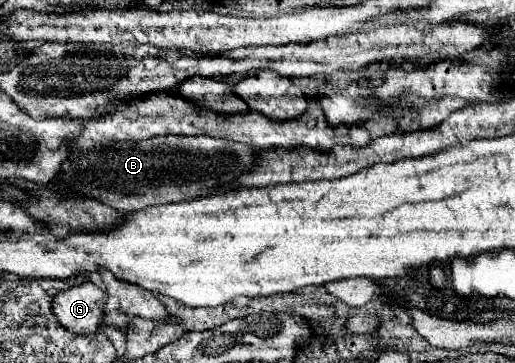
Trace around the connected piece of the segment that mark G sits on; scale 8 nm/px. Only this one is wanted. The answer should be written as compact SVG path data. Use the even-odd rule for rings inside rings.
M86 281L52 297L52 313L64 329L76 335L90 335L98 329L106 299L108 295L100 287Z

